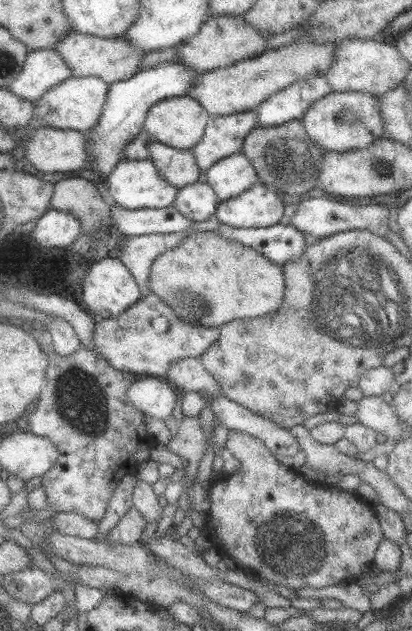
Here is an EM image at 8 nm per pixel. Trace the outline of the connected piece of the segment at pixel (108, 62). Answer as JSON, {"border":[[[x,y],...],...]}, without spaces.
{"border":[[[70,31],[54,49],[75,77],[95,76],[102,79],[106,84],[127,79],[140,70],[140,63],[144,51],[130,46],[123,37],[121,38],[98,38],[94,35],[79,34]]]}

